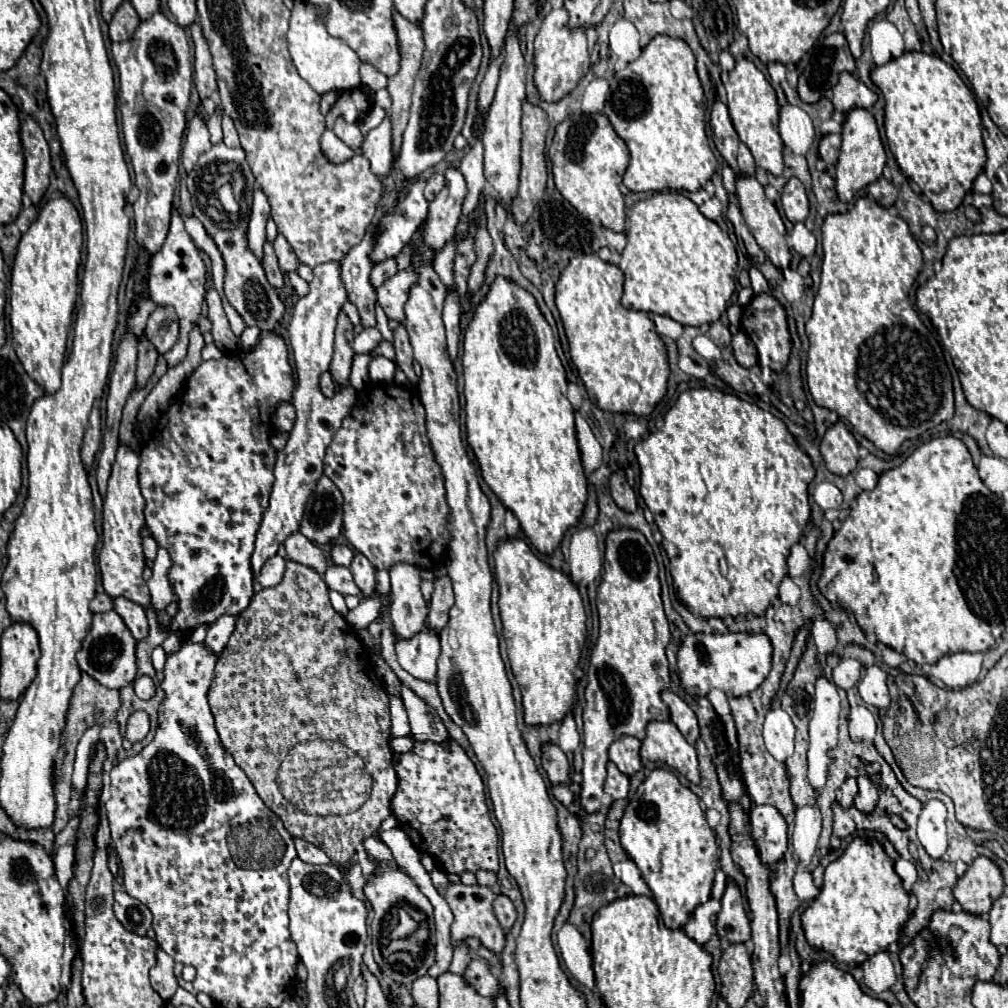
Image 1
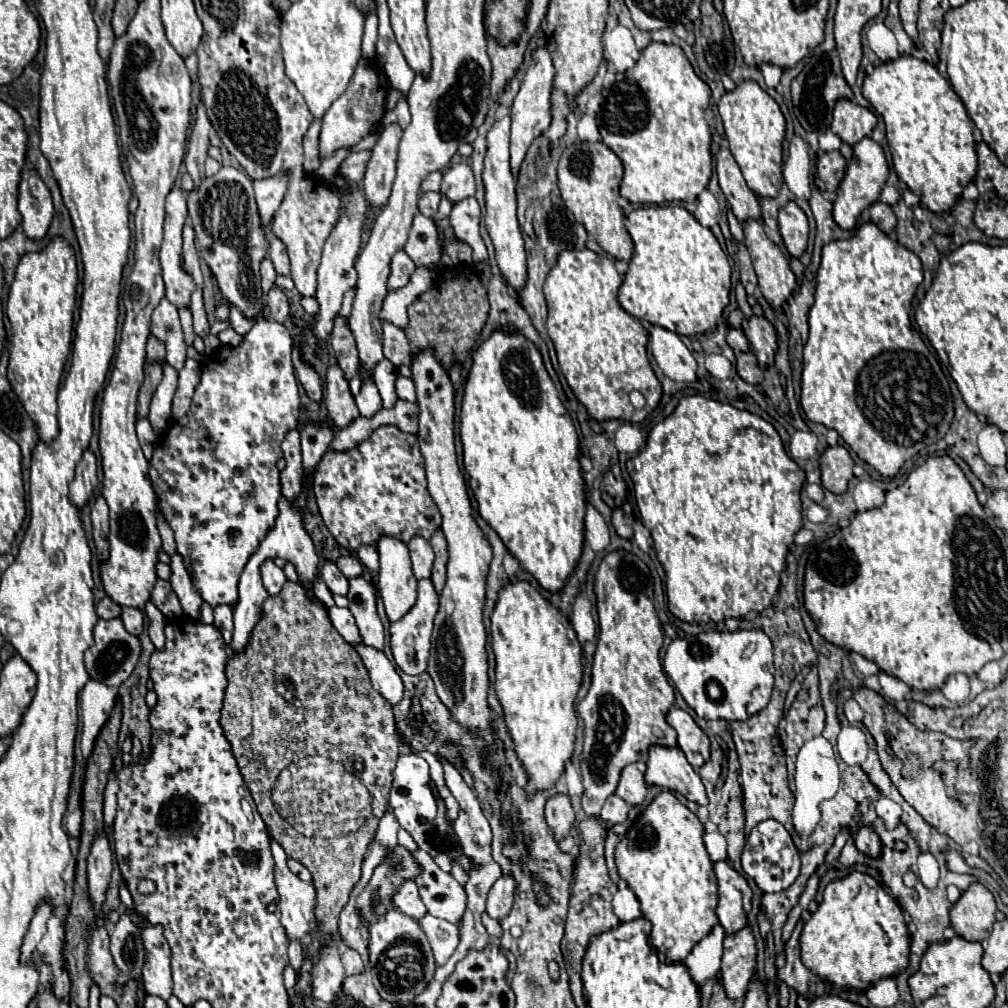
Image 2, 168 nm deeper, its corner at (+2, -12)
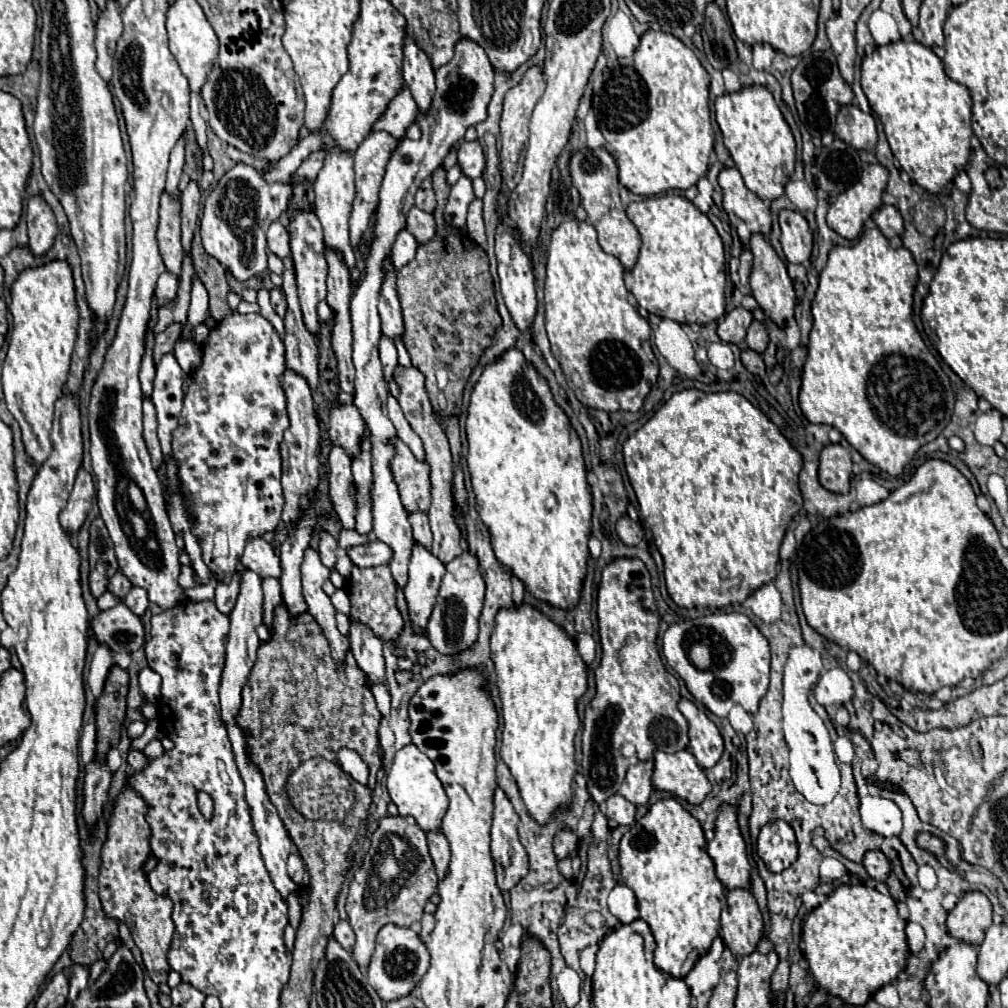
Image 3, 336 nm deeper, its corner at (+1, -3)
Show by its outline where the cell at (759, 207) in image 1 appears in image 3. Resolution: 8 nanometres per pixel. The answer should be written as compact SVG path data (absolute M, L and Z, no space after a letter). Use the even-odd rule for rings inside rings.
M754 233L750 239L750 251L754 253L754 267L752 267L752 275L750 275L750 287L752 287L752 295L758 301L758 305L762 307L762 311L780 327L786 325L788 319L794 317L794 305L796 305L796 293L794 293L794 285L792 279L786 271L786 263L778 257L778 253L774 251L774 247L770 245L768 237Z

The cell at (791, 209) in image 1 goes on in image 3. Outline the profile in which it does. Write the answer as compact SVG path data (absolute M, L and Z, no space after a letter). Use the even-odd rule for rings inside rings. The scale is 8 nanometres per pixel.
M792 209L780 211L780 243L788 263L804 263L812 253L812 231L802 213Z

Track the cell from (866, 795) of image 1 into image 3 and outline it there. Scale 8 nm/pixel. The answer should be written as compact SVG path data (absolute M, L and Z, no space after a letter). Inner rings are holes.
M870 849L864 853L864 859L862 859L868 875L876 881L884 881L886 875L890 873L890 861L886 859L886 855L880 851L880 849Z

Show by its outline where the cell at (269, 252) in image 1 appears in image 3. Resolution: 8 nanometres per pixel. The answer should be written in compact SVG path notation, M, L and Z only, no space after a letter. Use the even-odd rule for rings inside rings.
M274 287L274 289L270 291L270 303L272 303L274 311L276 311L280 317L284 317L284 313L286 313L286 297L284 297L284 293L282 293L280 287Z

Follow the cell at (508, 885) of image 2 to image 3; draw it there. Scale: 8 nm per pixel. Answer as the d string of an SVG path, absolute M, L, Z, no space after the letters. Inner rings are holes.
M496 789L494 795L494 821L492 821L492 859L500 891L514 889L526 875L526 851L516 833L518 815L506 795Z

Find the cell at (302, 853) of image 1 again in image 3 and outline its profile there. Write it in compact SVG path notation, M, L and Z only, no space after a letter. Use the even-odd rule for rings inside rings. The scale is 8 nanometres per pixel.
M294 853L288 857L288 875L290 875L298 885L302 885L302 883L304 883L306 869L304 869L302 859L300 859L298 855L294 855Z

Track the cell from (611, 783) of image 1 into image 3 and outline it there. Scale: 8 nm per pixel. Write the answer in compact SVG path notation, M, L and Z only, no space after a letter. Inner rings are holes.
M618 793L612 795L606 801L606 817L614 819L620 825L632 825L634 823L634 811L636 811L636 805L630 803L630 801L626 801Z

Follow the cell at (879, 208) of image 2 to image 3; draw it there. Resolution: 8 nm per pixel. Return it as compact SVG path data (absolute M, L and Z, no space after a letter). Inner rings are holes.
M882 205L880 209L874 211L872 219L874 219L874 223L878 225L878 229L880 229L888 239L892 239L892 237L896 237L896 235L900 235L900 233L904 231L902 215L900 215L900 211L898 211L894 205Z

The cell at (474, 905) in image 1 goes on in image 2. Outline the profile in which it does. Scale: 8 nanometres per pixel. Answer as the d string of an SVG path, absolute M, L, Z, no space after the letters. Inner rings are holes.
M417 850L415 858L423 868L421 876L415 882L419 896L427 906L427 912L435 918L461 924L461 916L465 912L463 886L449 872L443 872L427 852Z

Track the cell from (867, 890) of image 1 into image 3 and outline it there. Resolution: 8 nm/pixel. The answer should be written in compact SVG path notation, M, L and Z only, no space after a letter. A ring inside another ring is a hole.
M838 885L822 905L818 905L806 915L802 925L802 951L812 977L820 987L826 987L832 995L842 997L846 1003L864 1005L878 987L896 981L898 973L904 971L908 959L908 941L904 925L906 923L898 915L896 901L892 899L892 895L884 895L878 889L868 889L866 885Z

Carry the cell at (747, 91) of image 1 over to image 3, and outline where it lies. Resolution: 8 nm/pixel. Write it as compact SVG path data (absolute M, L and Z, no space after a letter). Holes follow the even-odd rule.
M762 85L742 87L734 93L716 97L716 121L724 135L724 145L730 151L746 187L764 201L772 201L784 193L784 185L794 173L796 143L770 91Z

